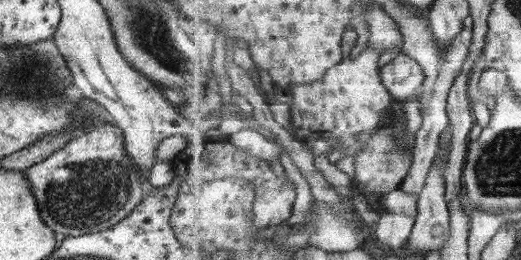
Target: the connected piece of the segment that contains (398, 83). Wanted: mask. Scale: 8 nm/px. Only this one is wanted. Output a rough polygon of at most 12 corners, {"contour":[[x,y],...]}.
{"contour":[[400,53],[380,74],[398,101],[418,95],[426,78],[419,62]]}

